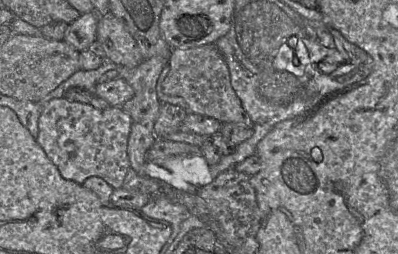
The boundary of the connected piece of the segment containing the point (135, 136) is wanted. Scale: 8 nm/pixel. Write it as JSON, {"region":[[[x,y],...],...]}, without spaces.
{"region":[[[160,56],[142,60],[134,69],[123,69],[122,77],[131,85],[134,90],[133,97],[122,106],[123,111],[132,118],[132,125],[128,139],[128,156],[130,167],[139,175],[145,175],[146,153],[156,140],[154,124],[159,115],[160,101],[157,97],[156,83],[162,68],[167,65],[168,59]]]}

